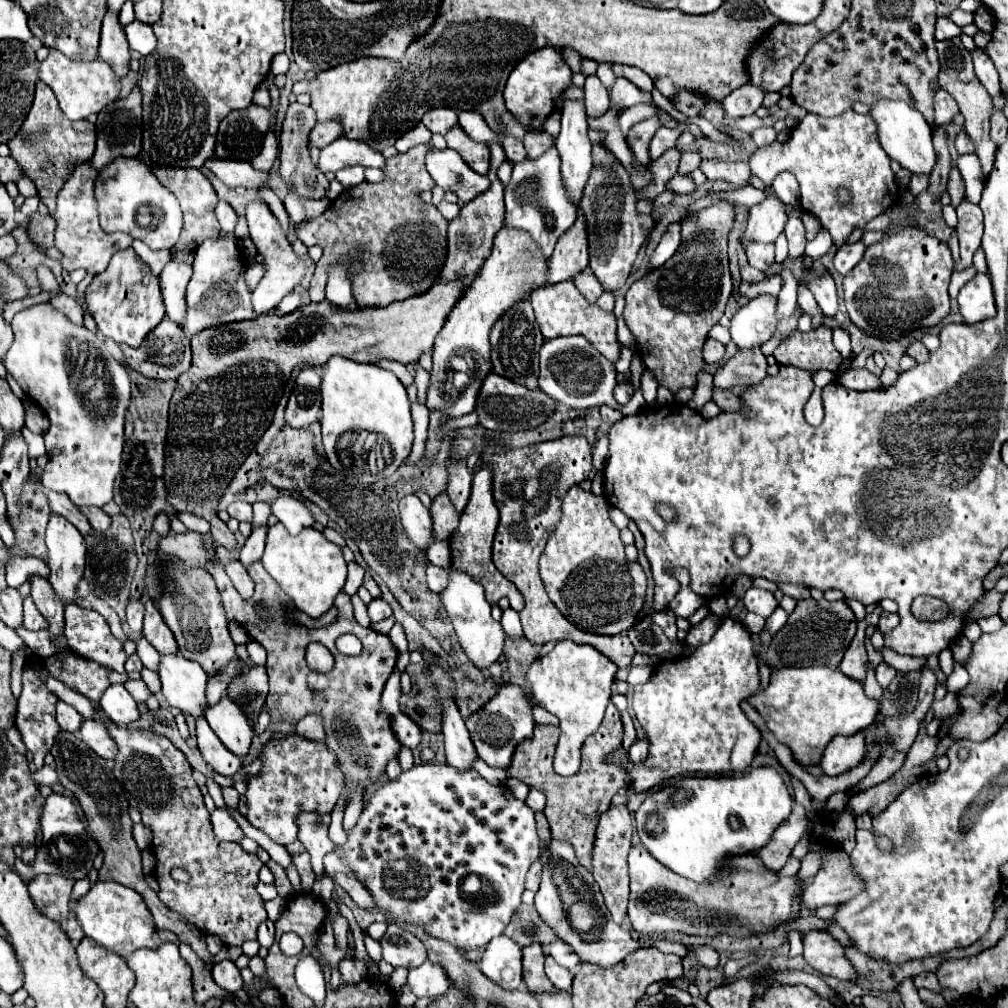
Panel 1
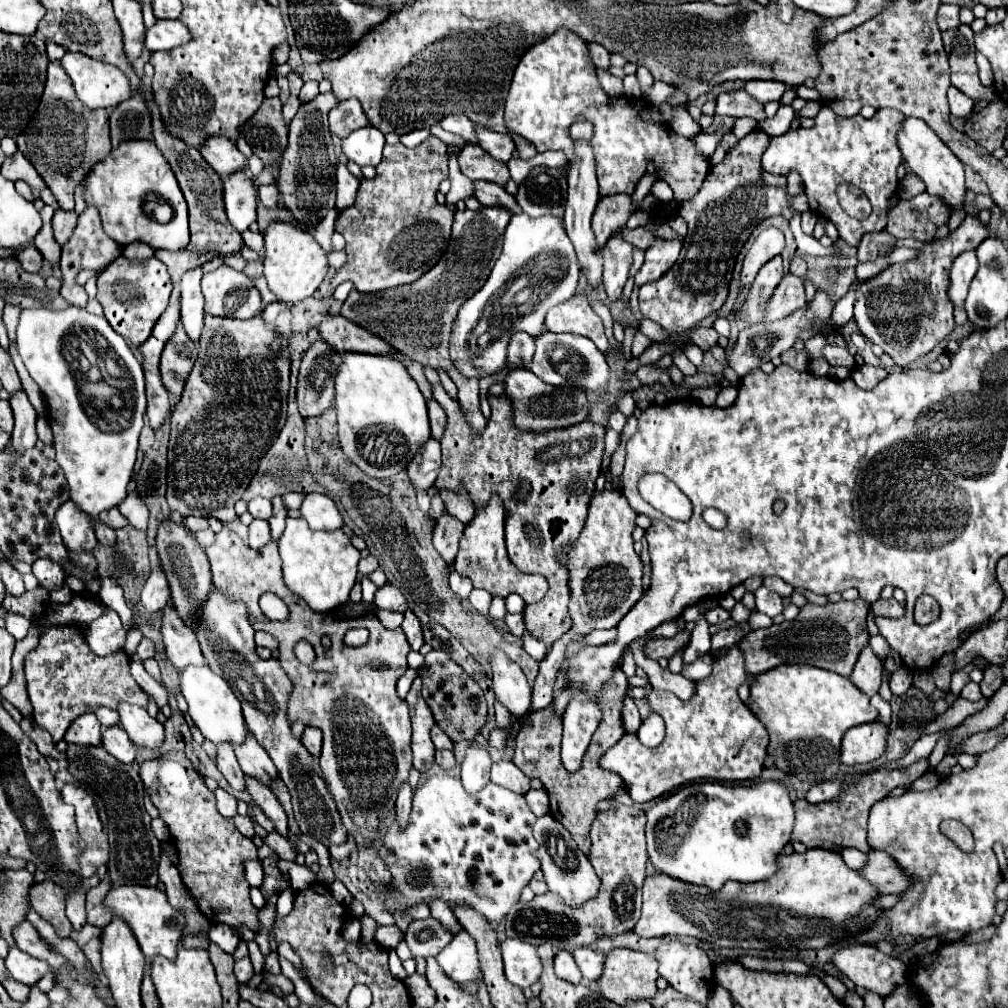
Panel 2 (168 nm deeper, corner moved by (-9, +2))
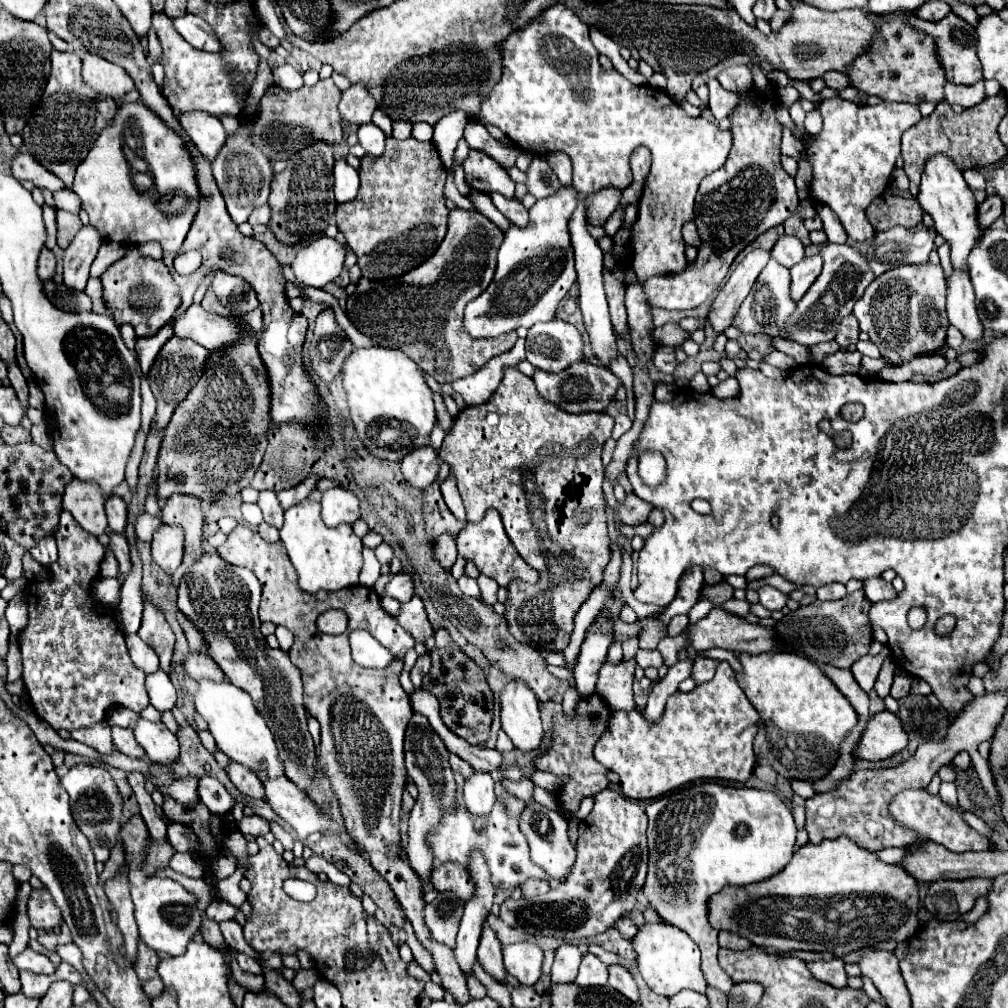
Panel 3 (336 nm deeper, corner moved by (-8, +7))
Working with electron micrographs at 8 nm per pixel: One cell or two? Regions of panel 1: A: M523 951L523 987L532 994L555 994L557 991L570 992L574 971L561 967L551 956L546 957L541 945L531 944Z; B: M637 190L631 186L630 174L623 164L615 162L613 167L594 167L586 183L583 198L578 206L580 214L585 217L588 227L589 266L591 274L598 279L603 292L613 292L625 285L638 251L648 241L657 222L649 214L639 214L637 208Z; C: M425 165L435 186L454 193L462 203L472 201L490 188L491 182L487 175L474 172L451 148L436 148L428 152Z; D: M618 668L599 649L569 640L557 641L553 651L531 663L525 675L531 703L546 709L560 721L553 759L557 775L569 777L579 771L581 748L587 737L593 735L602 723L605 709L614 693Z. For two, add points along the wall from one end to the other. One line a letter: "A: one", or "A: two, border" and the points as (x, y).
A: two, border (545, 956), (545, 974), (559, 989)
B: one
C: one
D: one

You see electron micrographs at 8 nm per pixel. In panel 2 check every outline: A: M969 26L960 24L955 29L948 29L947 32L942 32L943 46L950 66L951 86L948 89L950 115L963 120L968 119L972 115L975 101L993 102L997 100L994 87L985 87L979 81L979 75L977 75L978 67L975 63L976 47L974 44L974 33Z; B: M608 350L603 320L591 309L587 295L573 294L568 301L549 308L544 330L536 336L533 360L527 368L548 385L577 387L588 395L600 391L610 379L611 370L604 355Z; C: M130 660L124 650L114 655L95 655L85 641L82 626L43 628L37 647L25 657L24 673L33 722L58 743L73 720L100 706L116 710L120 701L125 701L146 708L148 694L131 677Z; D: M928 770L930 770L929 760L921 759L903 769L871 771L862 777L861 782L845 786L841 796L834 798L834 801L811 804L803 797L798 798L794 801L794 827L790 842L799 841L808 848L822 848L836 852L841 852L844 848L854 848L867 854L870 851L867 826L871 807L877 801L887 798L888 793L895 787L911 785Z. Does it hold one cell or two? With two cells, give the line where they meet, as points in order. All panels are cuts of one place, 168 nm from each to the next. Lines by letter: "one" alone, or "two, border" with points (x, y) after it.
A: two, border (951, 84), (963, 93), (974, 101)
B: two, border (544, 330), (575, 332), (587, 336), (603, 353)
C: one
D: one

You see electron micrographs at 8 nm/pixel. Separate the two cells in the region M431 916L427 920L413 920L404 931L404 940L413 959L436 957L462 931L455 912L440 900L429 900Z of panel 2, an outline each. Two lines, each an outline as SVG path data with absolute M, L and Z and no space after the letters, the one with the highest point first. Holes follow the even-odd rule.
M429 900L428 906L431 909L431 916L433 916L436 921L444 926L444 929L448 930L448 933L457 935L462 931L462 927L459 922L457 922L457 917L455 912L450 905L440 900Z
M433 916L427 920L413 920L404 931L404 940L413 959L436 957L452 941L454 934L441 926Z

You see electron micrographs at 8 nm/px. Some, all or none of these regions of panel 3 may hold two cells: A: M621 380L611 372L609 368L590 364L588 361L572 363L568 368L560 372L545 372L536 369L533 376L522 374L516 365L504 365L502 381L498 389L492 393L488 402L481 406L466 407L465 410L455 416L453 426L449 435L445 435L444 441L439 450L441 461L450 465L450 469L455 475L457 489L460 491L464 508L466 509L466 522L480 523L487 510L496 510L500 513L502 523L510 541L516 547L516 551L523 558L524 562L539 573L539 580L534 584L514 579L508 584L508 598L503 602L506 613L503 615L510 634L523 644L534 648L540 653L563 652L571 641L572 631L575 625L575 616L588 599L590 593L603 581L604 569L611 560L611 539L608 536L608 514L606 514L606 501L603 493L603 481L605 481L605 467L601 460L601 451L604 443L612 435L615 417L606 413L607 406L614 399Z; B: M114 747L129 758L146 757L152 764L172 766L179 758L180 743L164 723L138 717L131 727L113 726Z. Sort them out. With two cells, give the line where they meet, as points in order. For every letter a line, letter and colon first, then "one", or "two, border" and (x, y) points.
A: two, border (531, 377), (536, 390), (542, 396), (566, 411), (572, 413), (592, 410), (605, 411)
B: two, border (131, 727), (133, 736), (145, 752), (145, 756)

